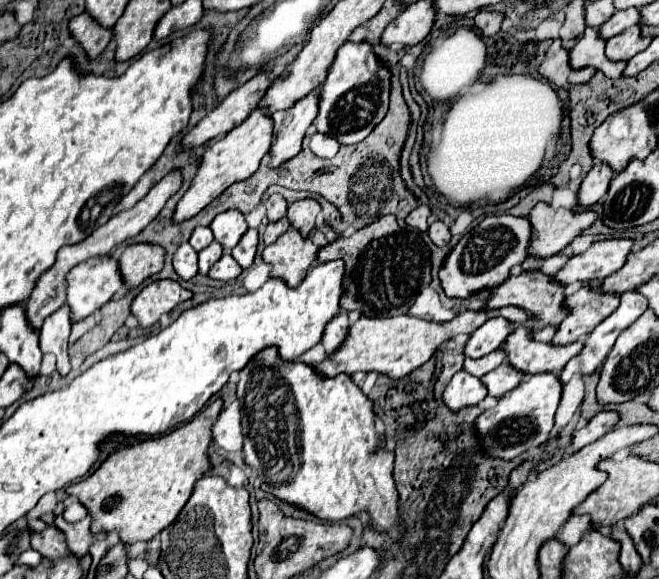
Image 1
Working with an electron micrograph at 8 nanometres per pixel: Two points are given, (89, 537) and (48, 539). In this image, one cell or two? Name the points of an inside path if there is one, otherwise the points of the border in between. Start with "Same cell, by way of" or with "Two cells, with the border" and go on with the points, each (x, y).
Two cells, with the border (54, 525), (57, 528), (59, 528), (59, 530), (61, 530), (63, 534), (65, 534), (67, 539), (67, 546), (69, 546), (72, 553)

